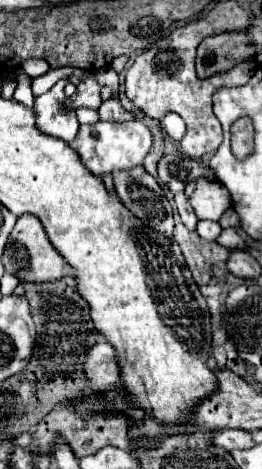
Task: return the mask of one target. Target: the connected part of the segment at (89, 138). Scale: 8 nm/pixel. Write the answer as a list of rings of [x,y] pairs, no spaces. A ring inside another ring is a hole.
[[[98,120],[96,124],[80,126],[80,132],[70,146],[80,154],[84,166],[92,174],[102,176],[104,172],[112,172],[114,168],[128,170],[136,164],[142,164],[142,160],[146,158],[150,146],[152,146],[152,134],[140,120],[132,120],[132,122],[110,122],[110,120],[102,122],[102,120]]]

